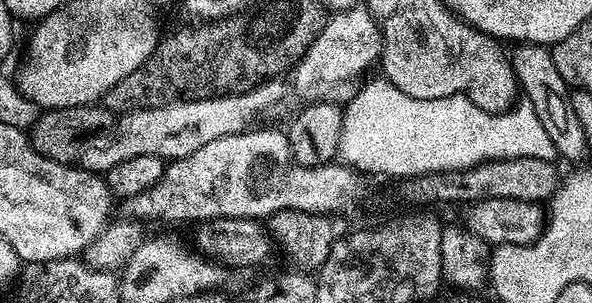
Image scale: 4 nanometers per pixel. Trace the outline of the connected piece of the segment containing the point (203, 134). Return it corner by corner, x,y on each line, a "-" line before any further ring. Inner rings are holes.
270,80
248,94
228,94
222,98
208,98
194,102
176,102
159,108
133,110
124,115
116,123
113,139
106,146
90,145
81,155
79,162
84,169
94,172
110,170
123,160
131,160
131,156
159,156
166,160
191,156
191,152
199,152
203,144
211,144
211,140
219,140
219,136
245,133
246,123
241,123
241,102
249,110
256,106
265,106
273,102
281,94
282,83

